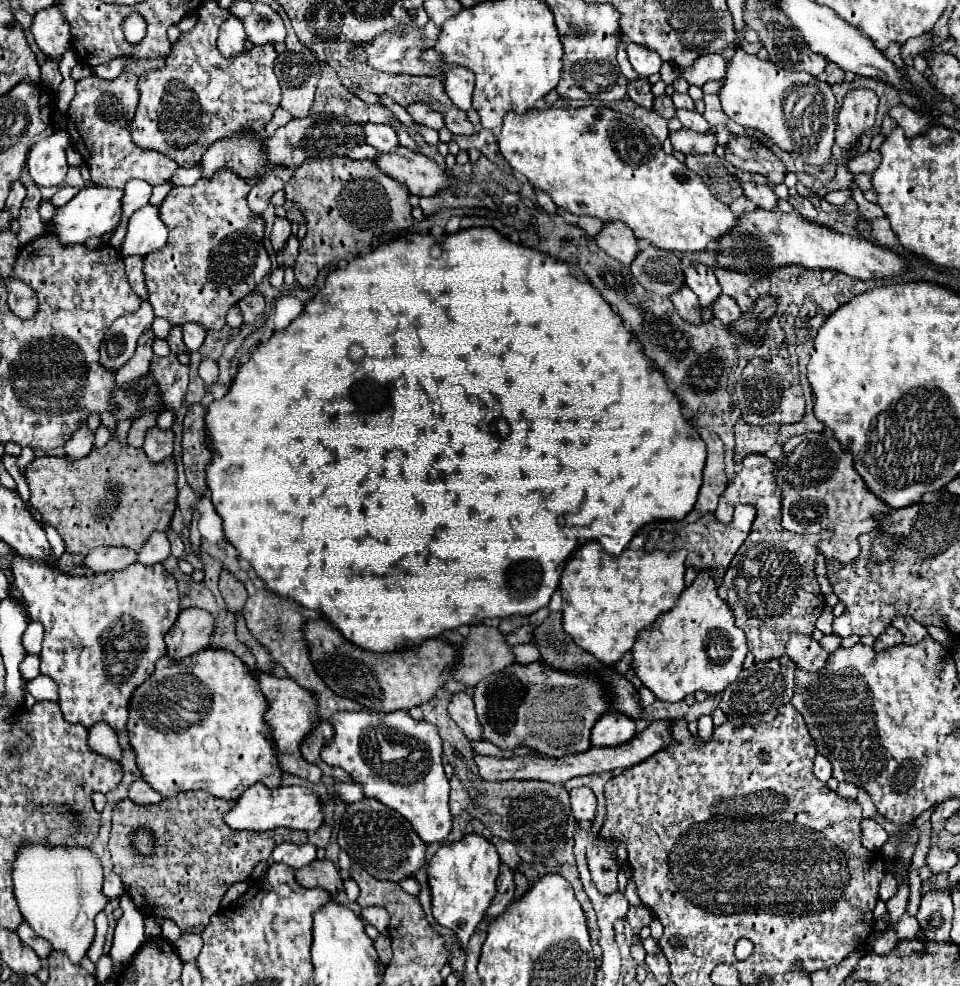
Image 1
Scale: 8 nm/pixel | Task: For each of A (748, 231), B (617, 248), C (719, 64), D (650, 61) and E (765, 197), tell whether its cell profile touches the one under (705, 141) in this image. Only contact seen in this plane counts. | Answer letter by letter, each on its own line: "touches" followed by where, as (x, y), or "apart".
A: apart
B: apart
C: apart
D: apart
E: apart

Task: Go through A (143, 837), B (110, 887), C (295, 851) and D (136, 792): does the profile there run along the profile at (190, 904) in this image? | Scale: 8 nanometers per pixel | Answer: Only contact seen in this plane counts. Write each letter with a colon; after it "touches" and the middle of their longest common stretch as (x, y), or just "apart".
A: touches (152, 840)
B: touches (121, 879)
C: touches (274, 848)
D: touches (143, 805)

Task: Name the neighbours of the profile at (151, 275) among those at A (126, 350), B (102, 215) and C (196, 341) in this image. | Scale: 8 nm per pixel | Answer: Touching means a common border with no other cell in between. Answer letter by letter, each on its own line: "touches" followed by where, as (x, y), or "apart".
A: touches (151, 307)
B: apart
C: touches (196, 322)

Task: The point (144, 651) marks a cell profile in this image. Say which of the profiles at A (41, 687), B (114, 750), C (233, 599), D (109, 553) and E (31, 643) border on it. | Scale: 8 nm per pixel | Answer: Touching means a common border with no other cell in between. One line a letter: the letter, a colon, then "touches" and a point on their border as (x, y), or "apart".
A: touches (54, 682)
B: touches (105, 725)
C: apart
D: touches (112, 571)
E: touches (43, 634)

